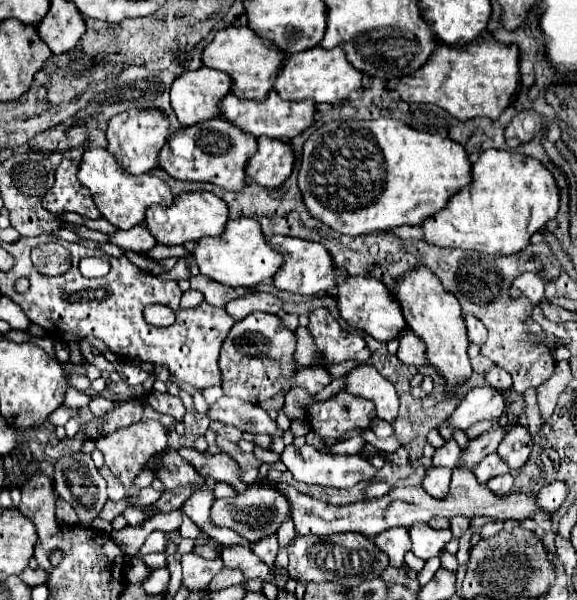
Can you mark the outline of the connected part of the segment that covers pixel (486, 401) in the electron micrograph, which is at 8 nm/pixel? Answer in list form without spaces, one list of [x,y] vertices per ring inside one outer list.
[[[481,386],[469,390],[455,412],[447,418],[449,428],[467,430],[479,420],[499,418],[505,410],[505,398],[491,386]]]

